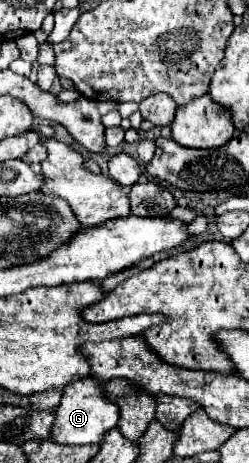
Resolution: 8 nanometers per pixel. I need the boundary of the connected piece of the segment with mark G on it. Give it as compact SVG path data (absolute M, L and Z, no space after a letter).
M90 376L80 378L62 390L62 402L54 410L54 416L50 440L56 444L98 444L98 440L118 424L118 408L114 408L110 400L102 400L102 384L94 384Z

